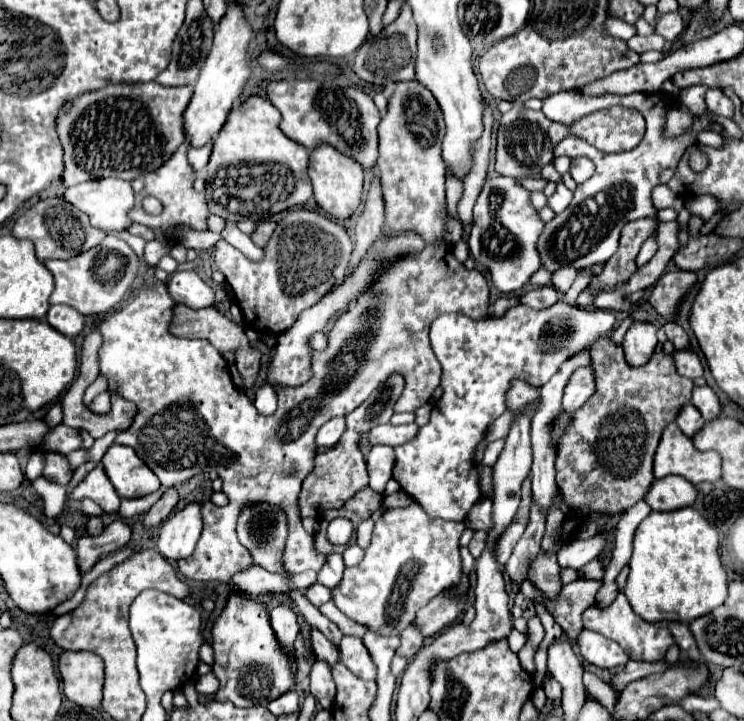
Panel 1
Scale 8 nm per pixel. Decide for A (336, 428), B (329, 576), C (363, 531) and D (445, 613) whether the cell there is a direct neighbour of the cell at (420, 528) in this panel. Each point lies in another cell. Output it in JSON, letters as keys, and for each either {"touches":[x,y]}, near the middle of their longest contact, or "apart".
{"A":"apart","B":{"touches":[340,580]},"C":{"touches":[371,536]},"D":{"touches":[435,597]}}

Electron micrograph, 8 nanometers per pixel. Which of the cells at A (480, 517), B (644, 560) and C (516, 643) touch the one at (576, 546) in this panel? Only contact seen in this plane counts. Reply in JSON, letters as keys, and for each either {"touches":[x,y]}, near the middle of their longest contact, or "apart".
{"A":"apart","B":"apart","C":"apart"}

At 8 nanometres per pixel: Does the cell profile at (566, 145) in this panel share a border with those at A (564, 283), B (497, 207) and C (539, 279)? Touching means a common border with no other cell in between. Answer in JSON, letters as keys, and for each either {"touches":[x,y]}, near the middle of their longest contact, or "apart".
{"A":{"touches":[566,265]},"B":{"touches":[536,245]},"C":{"touches":[547,269]}}

